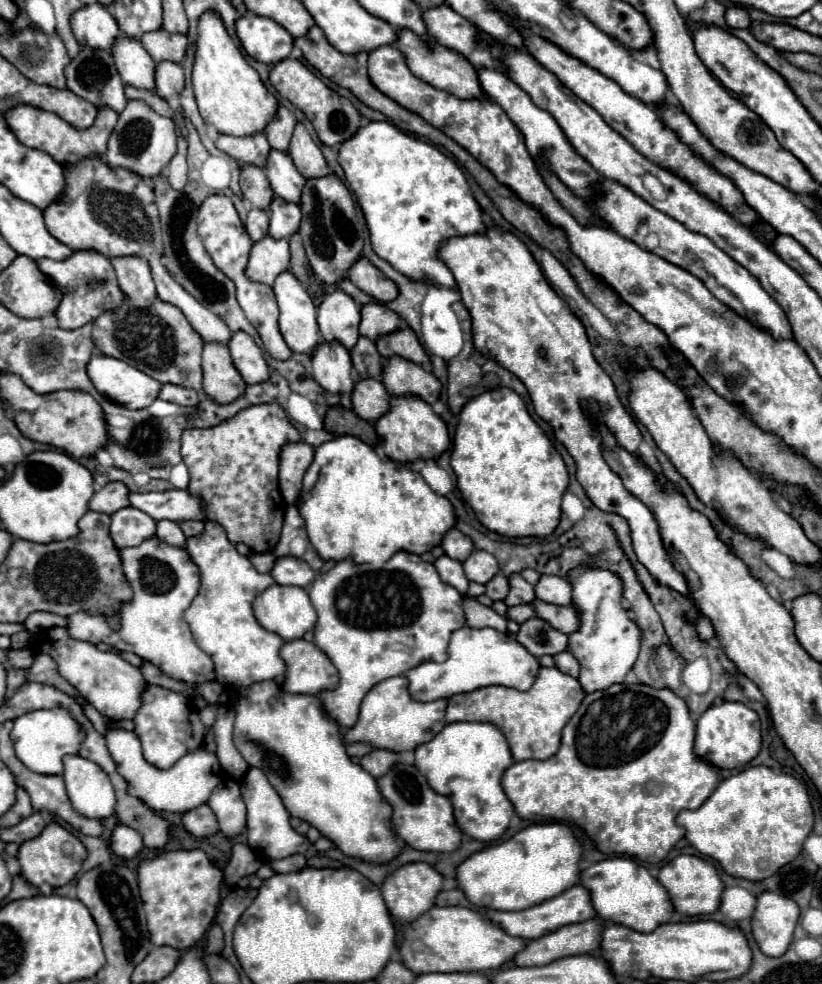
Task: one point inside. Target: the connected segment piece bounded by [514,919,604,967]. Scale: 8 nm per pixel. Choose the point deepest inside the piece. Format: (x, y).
(584, 937)

